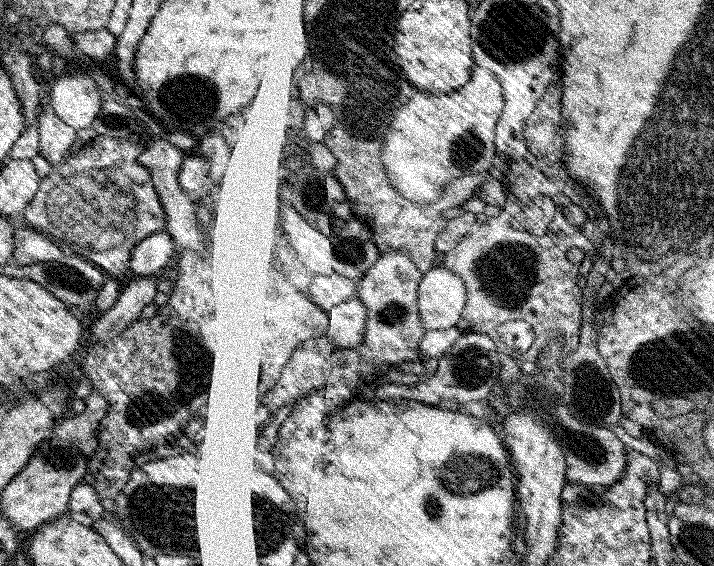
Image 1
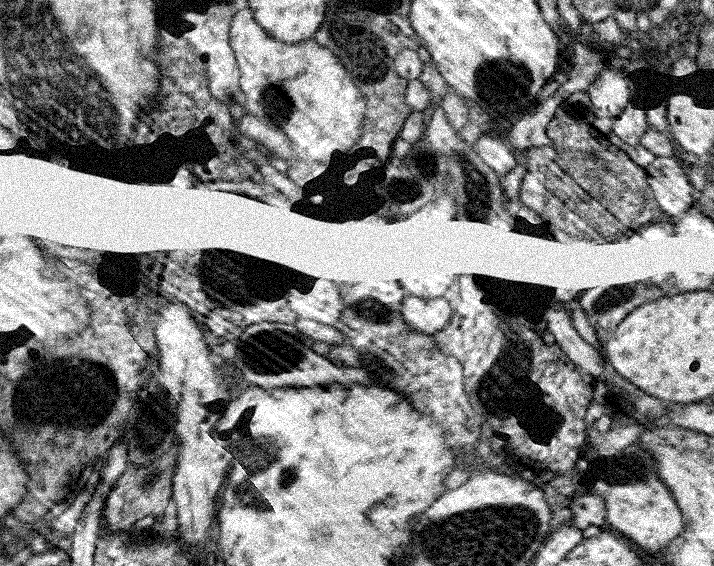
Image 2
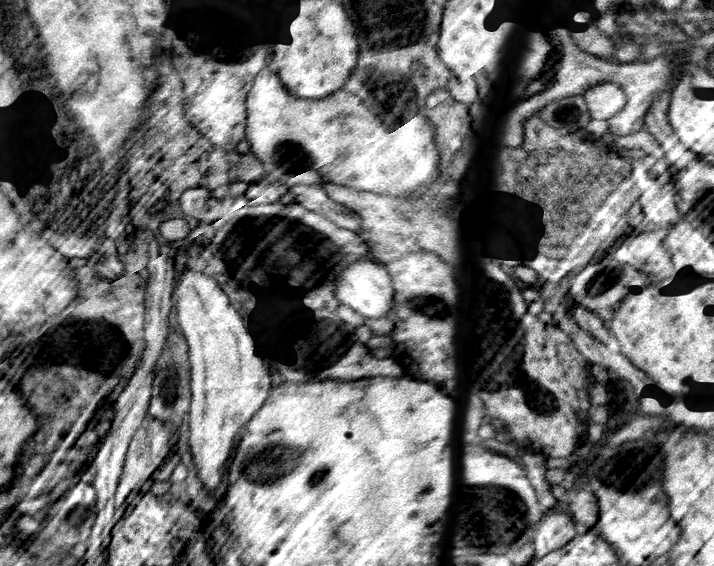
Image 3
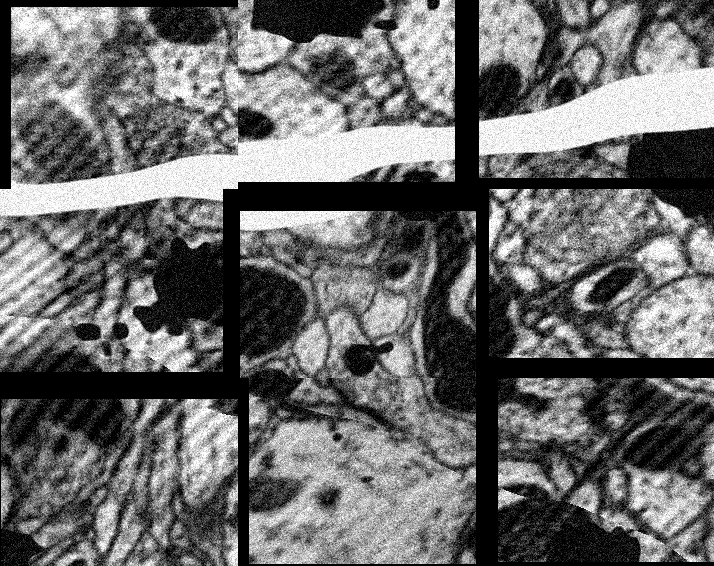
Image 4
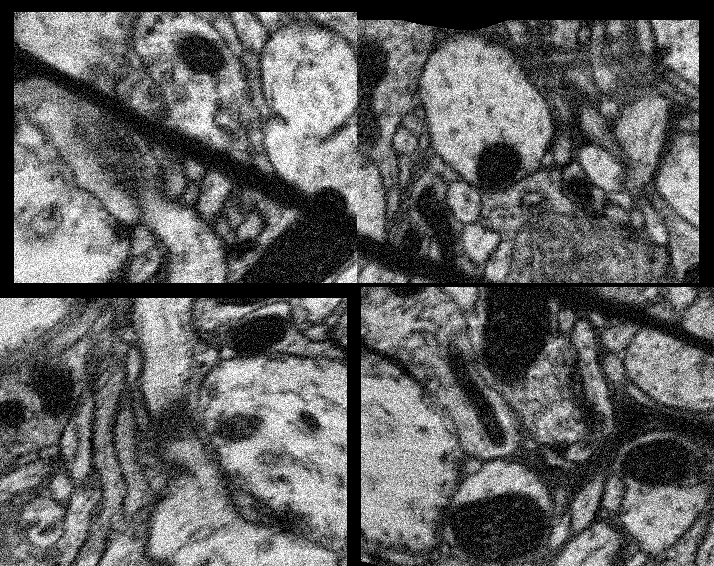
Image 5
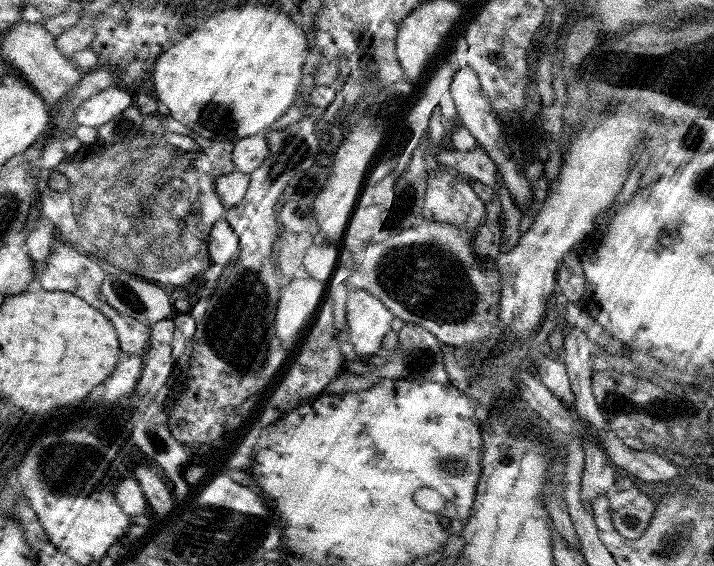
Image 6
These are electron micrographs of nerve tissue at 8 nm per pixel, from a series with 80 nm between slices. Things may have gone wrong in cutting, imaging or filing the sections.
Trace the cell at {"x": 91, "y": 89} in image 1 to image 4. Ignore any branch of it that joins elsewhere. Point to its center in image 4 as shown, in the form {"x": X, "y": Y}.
{"x": 586, "y": 65}

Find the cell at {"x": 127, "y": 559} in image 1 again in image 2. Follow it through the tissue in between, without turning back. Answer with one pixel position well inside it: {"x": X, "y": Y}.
{"x": 566, "y": 538}

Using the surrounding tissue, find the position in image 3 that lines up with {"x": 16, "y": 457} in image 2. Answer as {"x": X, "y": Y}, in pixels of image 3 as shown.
{"x": 33, "y": 391}

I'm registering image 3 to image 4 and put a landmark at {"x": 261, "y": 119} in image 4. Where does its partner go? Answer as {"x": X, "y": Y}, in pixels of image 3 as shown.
{"x": 313, "y": 159}

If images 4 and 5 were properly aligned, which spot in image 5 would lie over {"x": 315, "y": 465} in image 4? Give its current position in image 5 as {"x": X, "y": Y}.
{"x": 282, "y": 398}

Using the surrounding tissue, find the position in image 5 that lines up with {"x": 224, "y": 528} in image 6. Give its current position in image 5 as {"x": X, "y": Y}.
{"x": 486, "y": 518}

